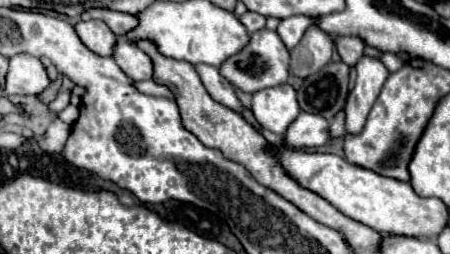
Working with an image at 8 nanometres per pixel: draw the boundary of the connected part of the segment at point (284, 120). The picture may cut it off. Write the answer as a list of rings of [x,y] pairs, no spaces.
[[[287,83],[253,93],[251,111],[255,119],[261,123],[261,127],[277,135],[285,135],[287,127],[301,113],[295,89]]]

